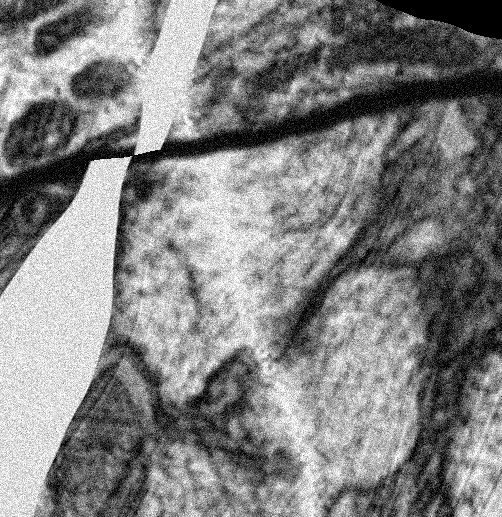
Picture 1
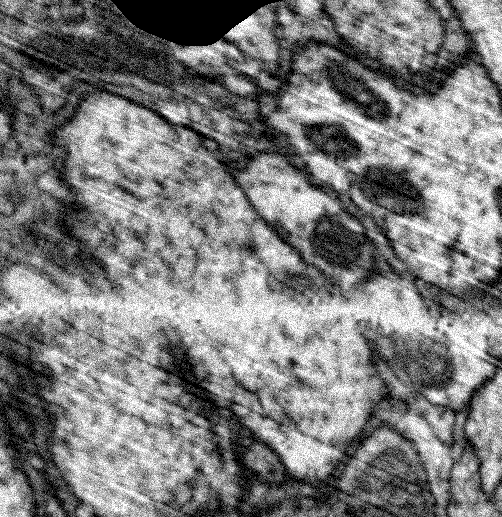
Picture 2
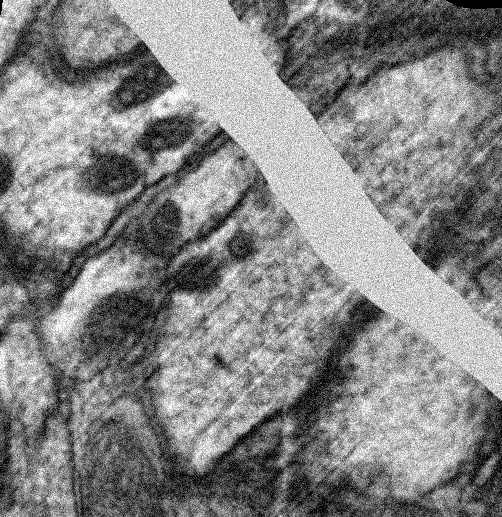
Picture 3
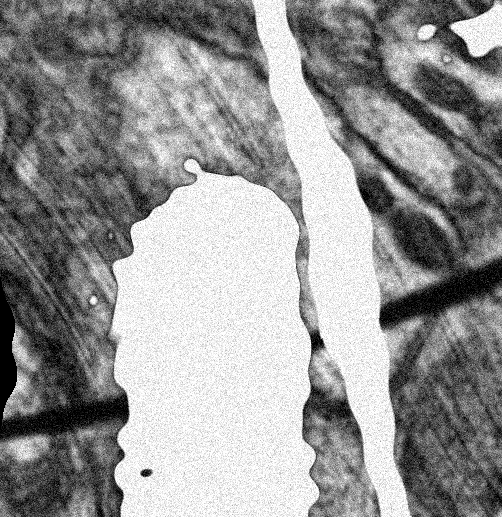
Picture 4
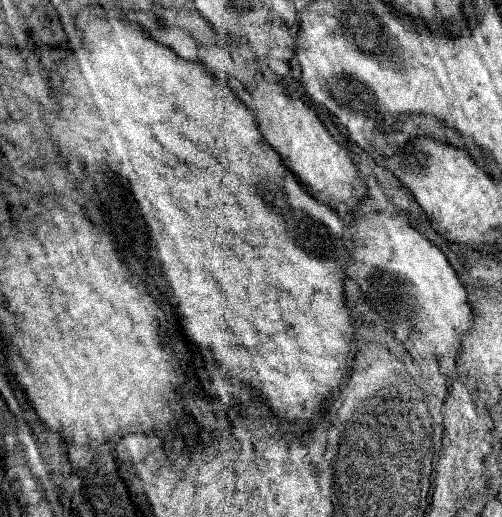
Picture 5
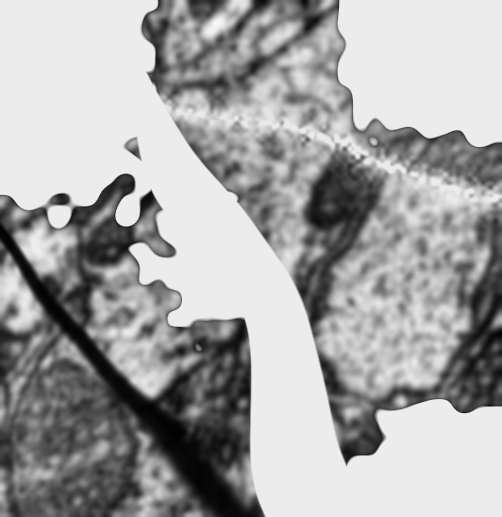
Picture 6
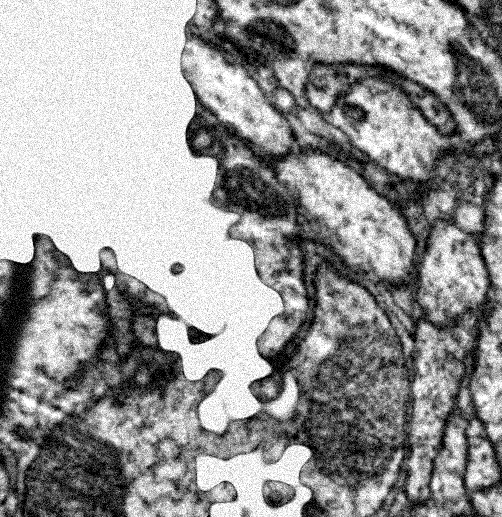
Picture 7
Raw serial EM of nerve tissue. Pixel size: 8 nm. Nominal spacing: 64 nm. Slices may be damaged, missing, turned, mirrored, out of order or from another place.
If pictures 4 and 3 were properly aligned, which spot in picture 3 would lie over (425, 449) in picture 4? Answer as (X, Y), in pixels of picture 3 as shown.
(146, 509)

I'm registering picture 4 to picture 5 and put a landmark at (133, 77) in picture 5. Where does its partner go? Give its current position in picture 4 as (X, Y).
(177, 77)

